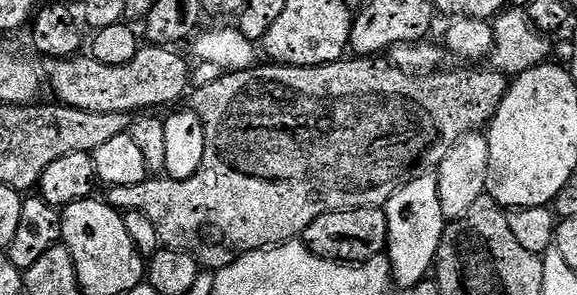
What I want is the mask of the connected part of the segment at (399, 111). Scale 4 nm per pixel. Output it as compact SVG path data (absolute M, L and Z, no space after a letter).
M346 57L340 63L328 63L322 67L261 66L254 65L245 71L223 73L215 81L211 81L211 85L203 85L192 92L194 95L191 110L203 121L205 134L203 161L194 175L180 181L168 177L150 177L134 187L119 185L110 187L107 191L107 202L118 211L144 211L147 221L155 225L155 233L162 248L185 251L193 256L198 264L205 266L206 263L207 266L213 267L209 269L231 265L236 256L247 251L264 251L267 247L276 247L304 236L307 225L311 225L311 221L315 221L315 217L324 211L350 211L356 207L384 208L385 202L404 183L436 169L443 161L443 157L447 157L451 145L459 141L459 137L488 128L511 82L510 76L489 65L461 65L463 67L458 71L438 69L428 73L414 73L399 69L385 57Z

